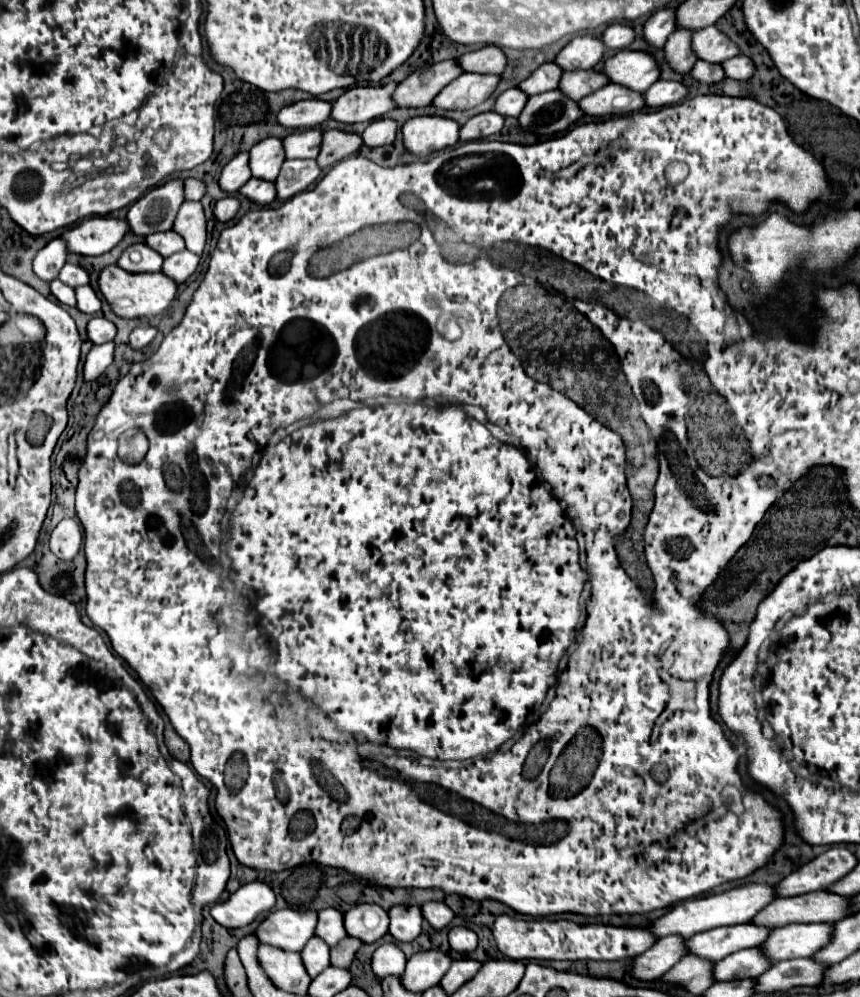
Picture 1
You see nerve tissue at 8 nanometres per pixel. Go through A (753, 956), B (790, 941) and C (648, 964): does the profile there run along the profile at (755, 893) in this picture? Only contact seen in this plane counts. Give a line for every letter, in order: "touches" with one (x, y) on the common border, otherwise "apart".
A: apart
B: apart
C: touches (672, 934)

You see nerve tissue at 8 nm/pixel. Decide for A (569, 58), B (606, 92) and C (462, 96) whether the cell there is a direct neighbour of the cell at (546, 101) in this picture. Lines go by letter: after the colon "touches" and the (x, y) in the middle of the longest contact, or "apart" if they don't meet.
A: apart
B: touches (579, 109)
C: apart

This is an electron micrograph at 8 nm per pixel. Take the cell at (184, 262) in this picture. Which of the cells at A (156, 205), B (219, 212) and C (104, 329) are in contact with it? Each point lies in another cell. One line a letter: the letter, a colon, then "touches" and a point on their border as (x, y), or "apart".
A: apart
B: apart
C: apart

